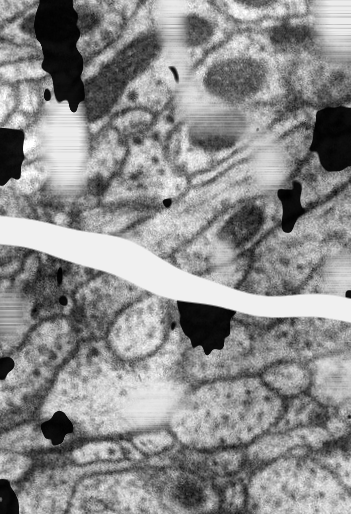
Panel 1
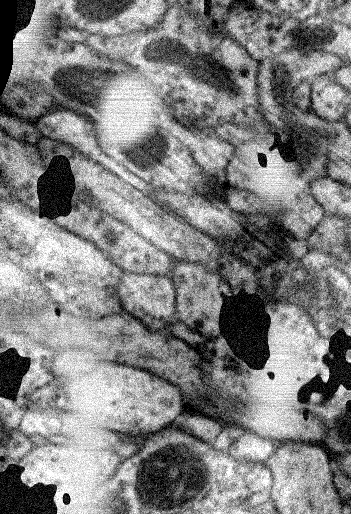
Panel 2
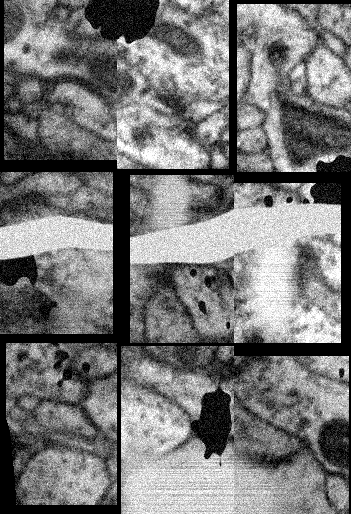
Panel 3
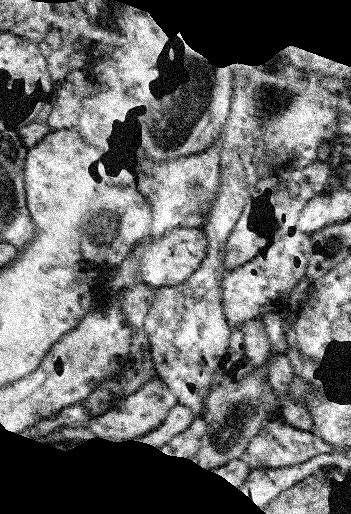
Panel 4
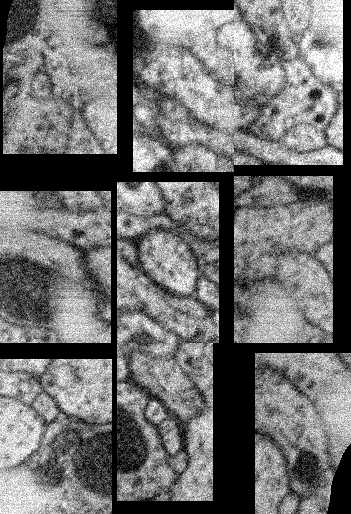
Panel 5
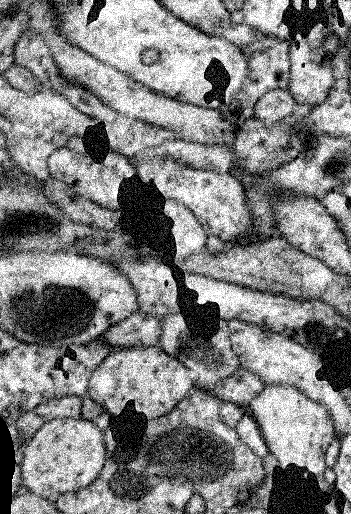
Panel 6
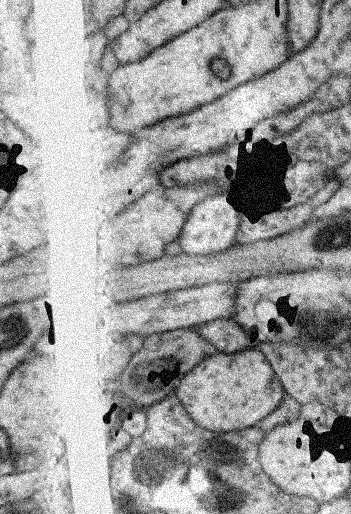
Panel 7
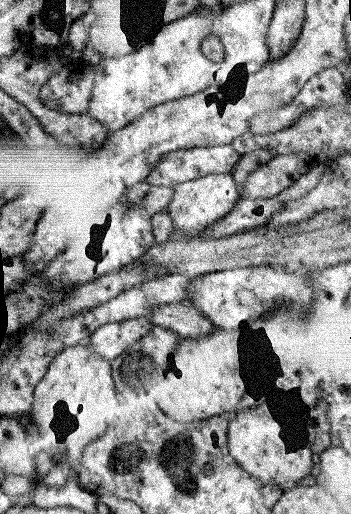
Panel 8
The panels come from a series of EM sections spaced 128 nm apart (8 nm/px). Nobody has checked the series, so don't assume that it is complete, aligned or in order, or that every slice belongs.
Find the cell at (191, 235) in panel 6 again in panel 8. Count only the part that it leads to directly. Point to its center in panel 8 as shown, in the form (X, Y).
(194, 204)

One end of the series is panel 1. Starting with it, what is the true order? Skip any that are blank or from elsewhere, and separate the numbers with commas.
1, 2, 3, 4, 5, 6, 7, 8

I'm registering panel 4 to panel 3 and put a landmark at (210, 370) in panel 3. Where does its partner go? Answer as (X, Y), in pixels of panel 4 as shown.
(85, 243)

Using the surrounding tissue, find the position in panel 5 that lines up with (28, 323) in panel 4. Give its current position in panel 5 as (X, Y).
(279, 412)

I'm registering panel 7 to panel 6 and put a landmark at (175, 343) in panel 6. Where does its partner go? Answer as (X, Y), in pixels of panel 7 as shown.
(206, 352)

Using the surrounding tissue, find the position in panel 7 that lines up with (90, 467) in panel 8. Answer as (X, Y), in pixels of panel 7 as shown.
(117, 475)

